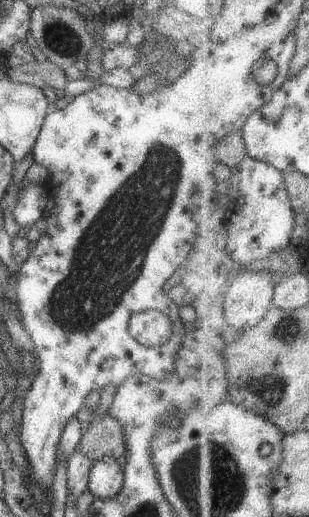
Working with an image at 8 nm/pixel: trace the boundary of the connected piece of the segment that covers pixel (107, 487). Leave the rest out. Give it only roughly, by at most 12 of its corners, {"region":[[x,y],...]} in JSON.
{"region":[[122,459],[95,460],[87,490],[97,499],[122,487]]}

